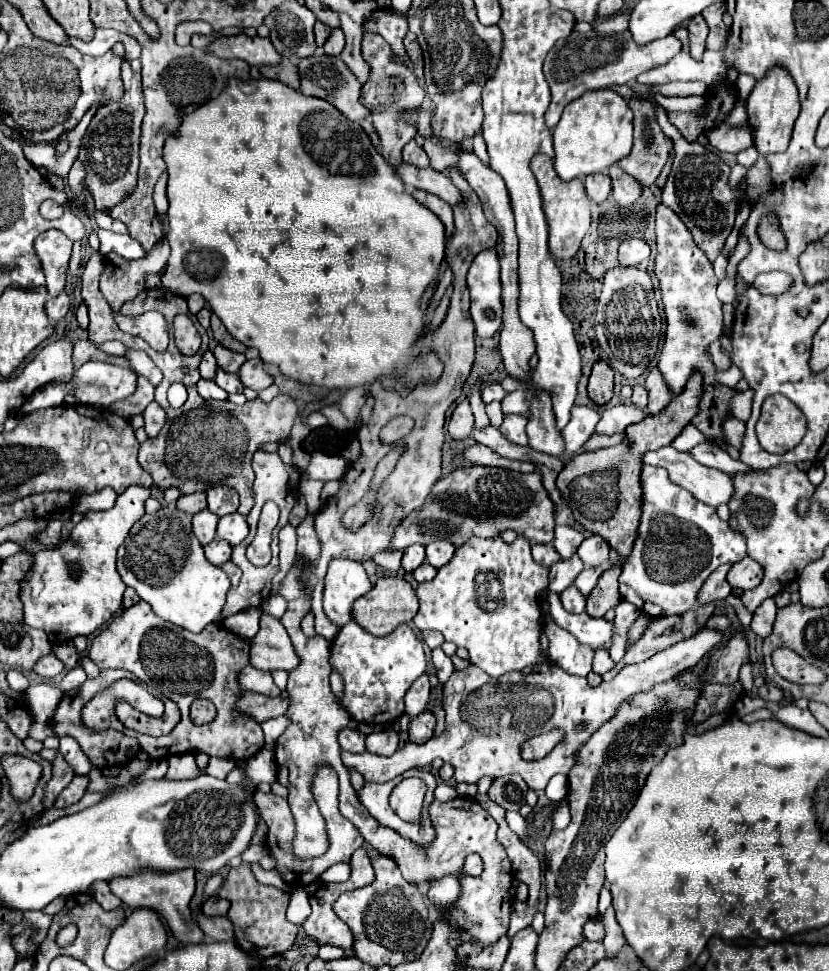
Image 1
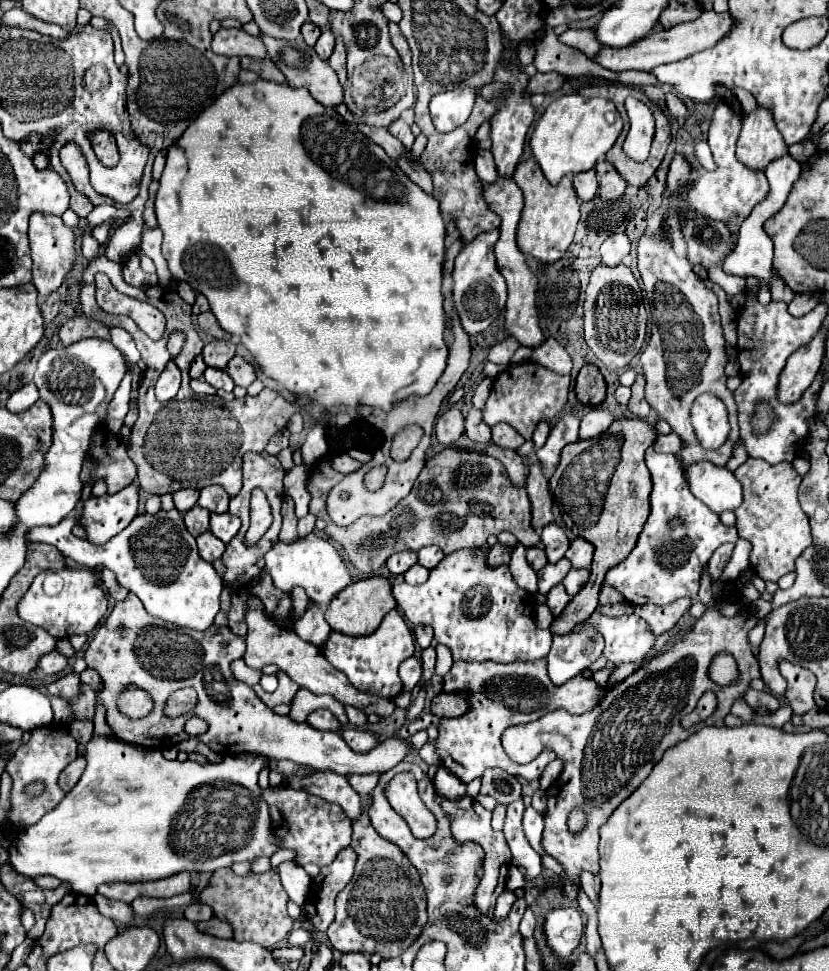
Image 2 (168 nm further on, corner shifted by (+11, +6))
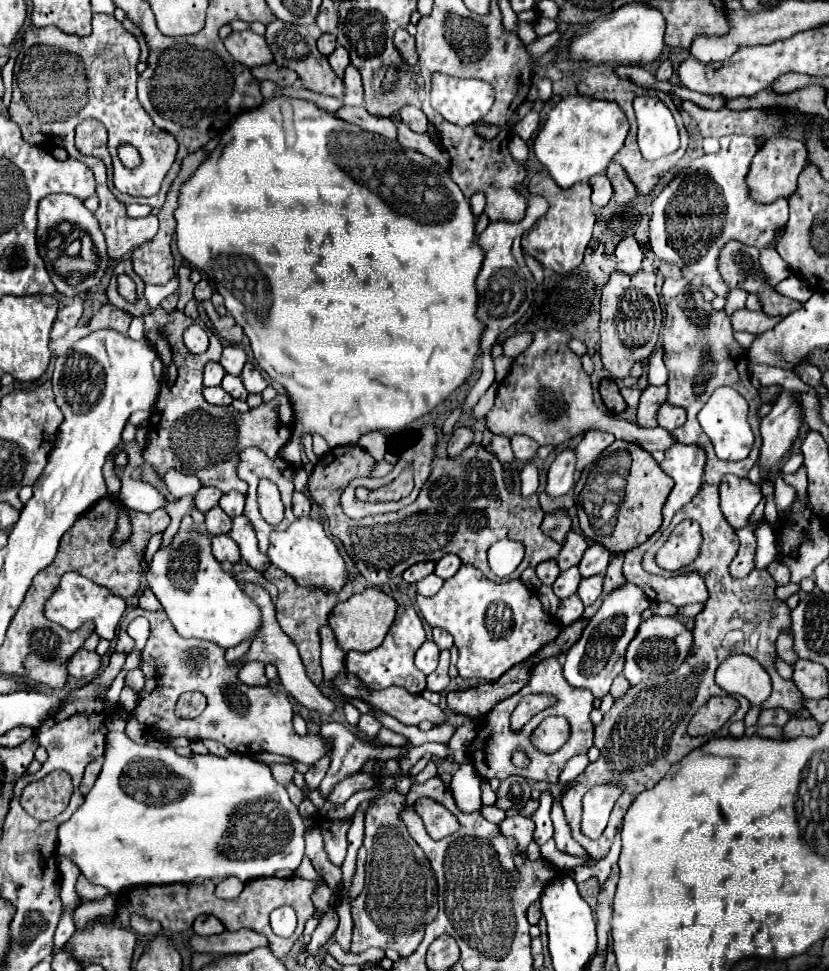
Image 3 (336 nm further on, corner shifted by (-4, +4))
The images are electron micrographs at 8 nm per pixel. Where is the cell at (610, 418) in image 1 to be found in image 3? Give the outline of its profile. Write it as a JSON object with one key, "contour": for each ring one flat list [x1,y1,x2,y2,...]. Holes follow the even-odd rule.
{"contour":[[588,431,582,441,576,445,576,471,580,473,584,467,592,465,592,461,598,461,600,453,612,445,616,439,612,433,604,433,604,431]]}

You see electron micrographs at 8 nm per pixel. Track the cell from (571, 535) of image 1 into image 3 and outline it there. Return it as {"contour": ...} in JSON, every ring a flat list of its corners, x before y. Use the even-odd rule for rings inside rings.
{"contour":[[570,531,568,537,566,537,566,543,564,543,564,547,562,547,560,555,558,555,558,567,562,571,566,571,566,569,578,565,582,555,584,555,584,551,586,551,586,547,588,547,586,539,580,533]]}

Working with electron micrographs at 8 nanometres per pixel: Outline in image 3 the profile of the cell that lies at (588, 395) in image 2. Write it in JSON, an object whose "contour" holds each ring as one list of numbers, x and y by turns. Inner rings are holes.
{"contour":[[604,379,600,383,600,395,602,395,602,401,604,405,608,407,608,411,612,413,622,413,626,409,626,401,622,399,620,391,618,391,618,385,610,379]]}

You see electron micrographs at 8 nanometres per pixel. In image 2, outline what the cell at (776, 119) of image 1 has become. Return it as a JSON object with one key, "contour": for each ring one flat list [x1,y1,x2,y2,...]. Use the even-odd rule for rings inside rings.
{"contour":[[757,105,751,113,743,115,743,127,741,127,741,135,737,141,737,157,753,169,765,169,769,161,773,161,775,157,781,157,787,153,787,145,781,137,781,133,775,127,775,119,773,119,773,111,769,111,767,107]]}

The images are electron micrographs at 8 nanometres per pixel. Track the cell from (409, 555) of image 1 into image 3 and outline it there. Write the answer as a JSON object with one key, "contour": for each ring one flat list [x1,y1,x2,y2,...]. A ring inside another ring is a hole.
{"contour":[[426,561,426,563,416,563,416,565,412,565,402,577,404,577,406,583,418,583,420,579,428,577,432,571,434,571,434,563,432,563,432,561]]}

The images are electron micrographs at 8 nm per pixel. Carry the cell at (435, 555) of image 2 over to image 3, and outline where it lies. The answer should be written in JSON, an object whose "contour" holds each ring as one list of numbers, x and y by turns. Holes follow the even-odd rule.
{"contour":[[444,555,438,563,436,563,436,575,438,577,442,577,442,579,450,579,458,569,460,569,460,565,462,565,462,561,460,561,460,557,456,557,456,555]]}

